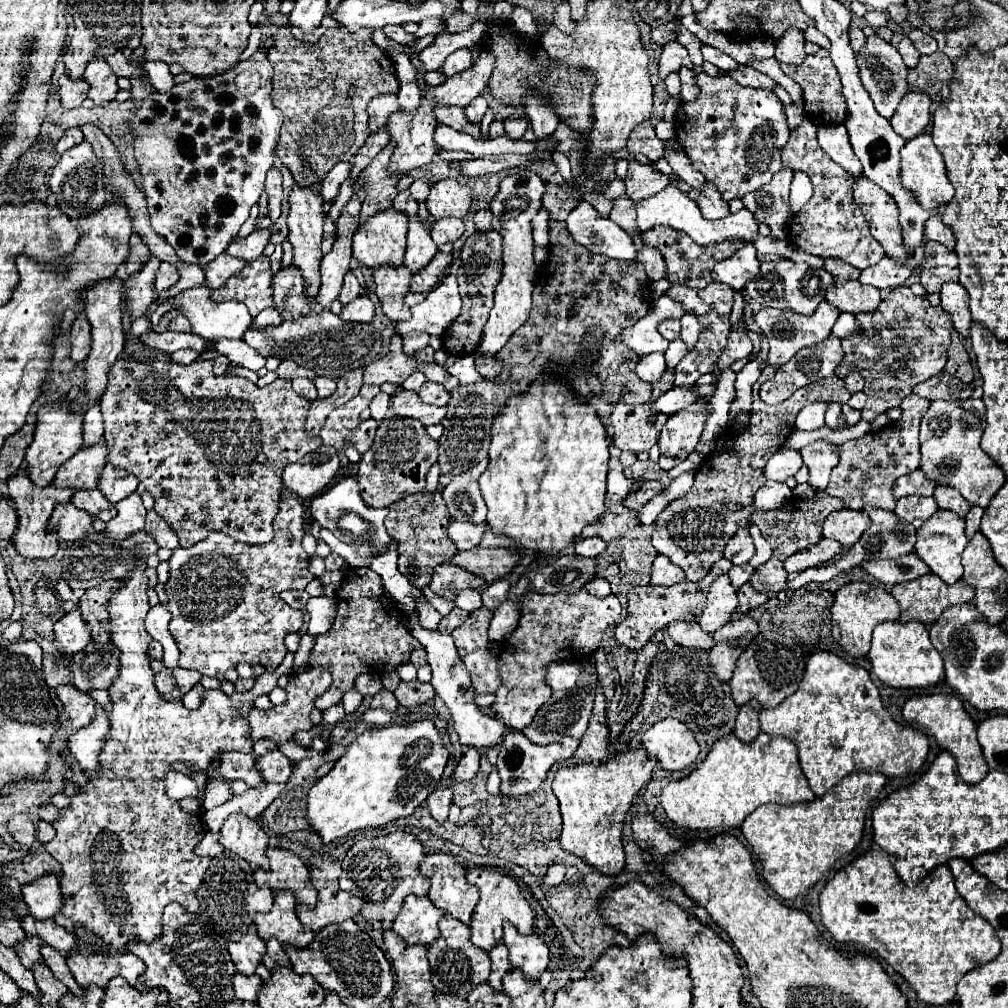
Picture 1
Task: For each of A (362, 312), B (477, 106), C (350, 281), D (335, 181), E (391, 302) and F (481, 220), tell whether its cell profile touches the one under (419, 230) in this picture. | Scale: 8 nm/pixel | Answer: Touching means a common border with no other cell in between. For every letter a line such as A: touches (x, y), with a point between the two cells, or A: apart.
A: apart
B: apart
C: apart
D: apart
E: touches (407, 269)
F: apart

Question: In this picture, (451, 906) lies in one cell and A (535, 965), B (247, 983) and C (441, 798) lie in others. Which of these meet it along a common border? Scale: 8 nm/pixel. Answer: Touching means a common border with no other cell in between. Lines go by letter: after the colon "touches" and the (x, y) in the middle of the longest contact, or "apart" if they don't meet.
A: apart
B: apart
C: apart

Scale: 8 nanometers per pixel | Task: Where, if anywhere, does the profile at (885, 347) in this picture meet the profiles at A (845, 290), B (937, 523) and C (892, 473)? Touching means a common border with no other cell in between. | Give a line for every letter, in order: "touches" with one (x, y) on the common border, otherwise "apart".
A: touches (870, 310)
B: apart
C: touches (904, 398)

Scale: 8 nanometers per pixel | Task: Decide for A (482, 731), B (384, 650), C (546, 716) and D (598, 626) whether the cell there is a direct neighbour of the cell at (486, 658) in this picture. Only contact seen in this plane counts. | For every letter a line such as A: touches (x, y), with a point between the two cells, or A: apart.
A: touches (463, 663)
B: apart
C: apart
D: touches (499, 670)

